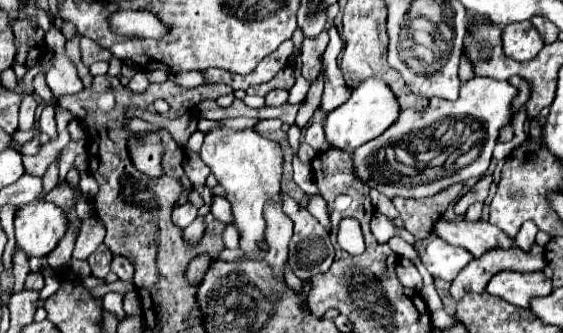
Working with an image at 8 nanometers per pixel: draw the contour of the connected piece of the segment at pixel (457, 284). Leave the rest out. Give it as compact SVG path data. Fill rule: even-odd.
M534 243L530 251L516 249L516 245L512 245L510 249L490 249L490 253L472 259L470 265L466 265L462 273L458 273L458 277L452 281L450 295L458 301L470 291L482 293L492 275L504 269L540 271L544 265L544 249L538 243Z

